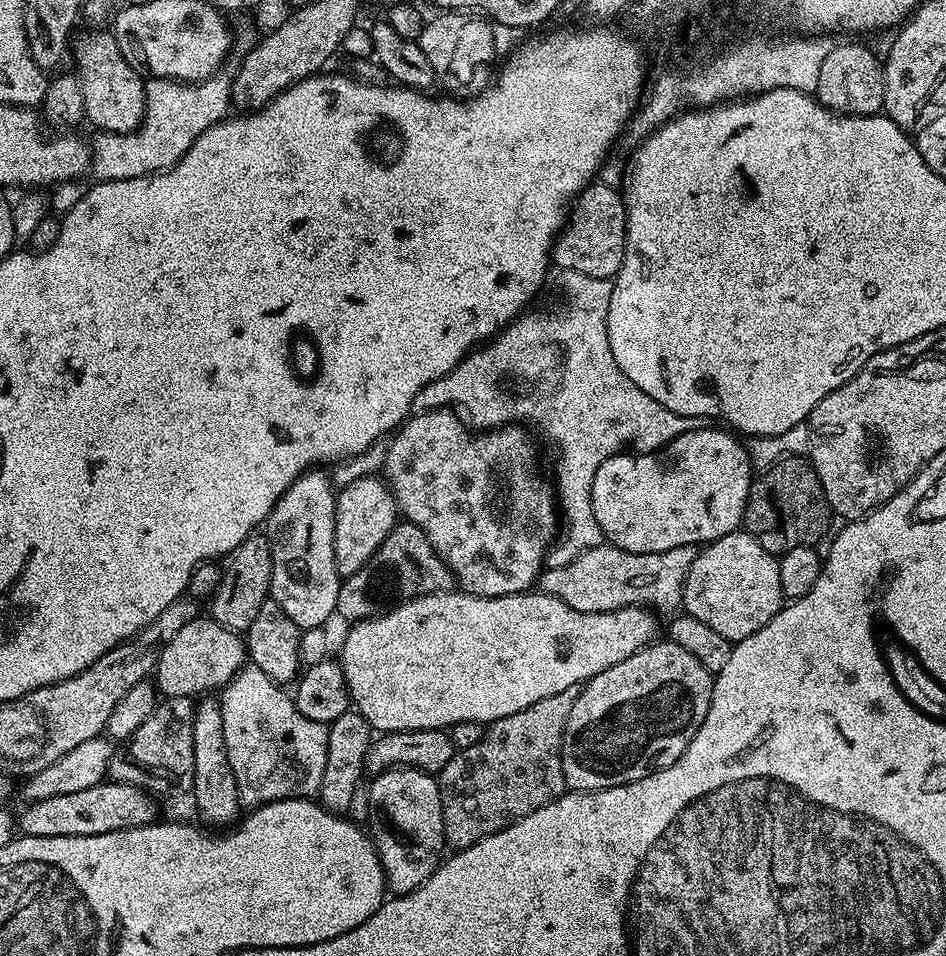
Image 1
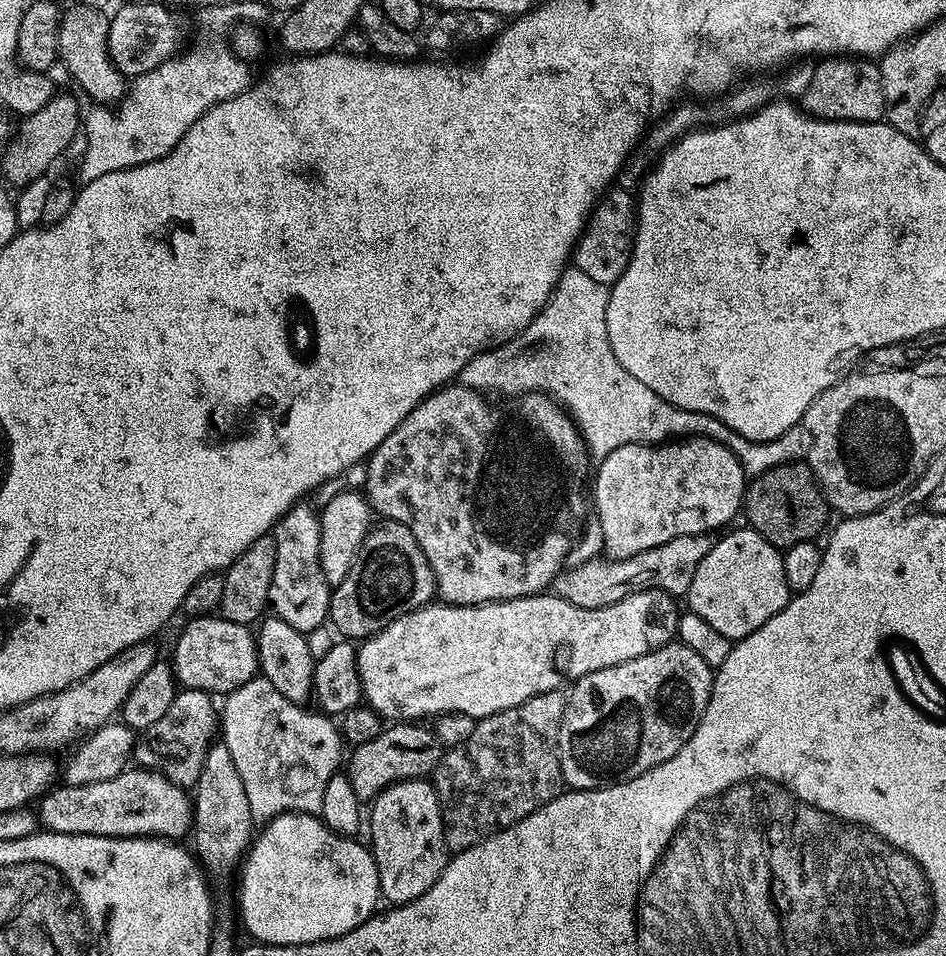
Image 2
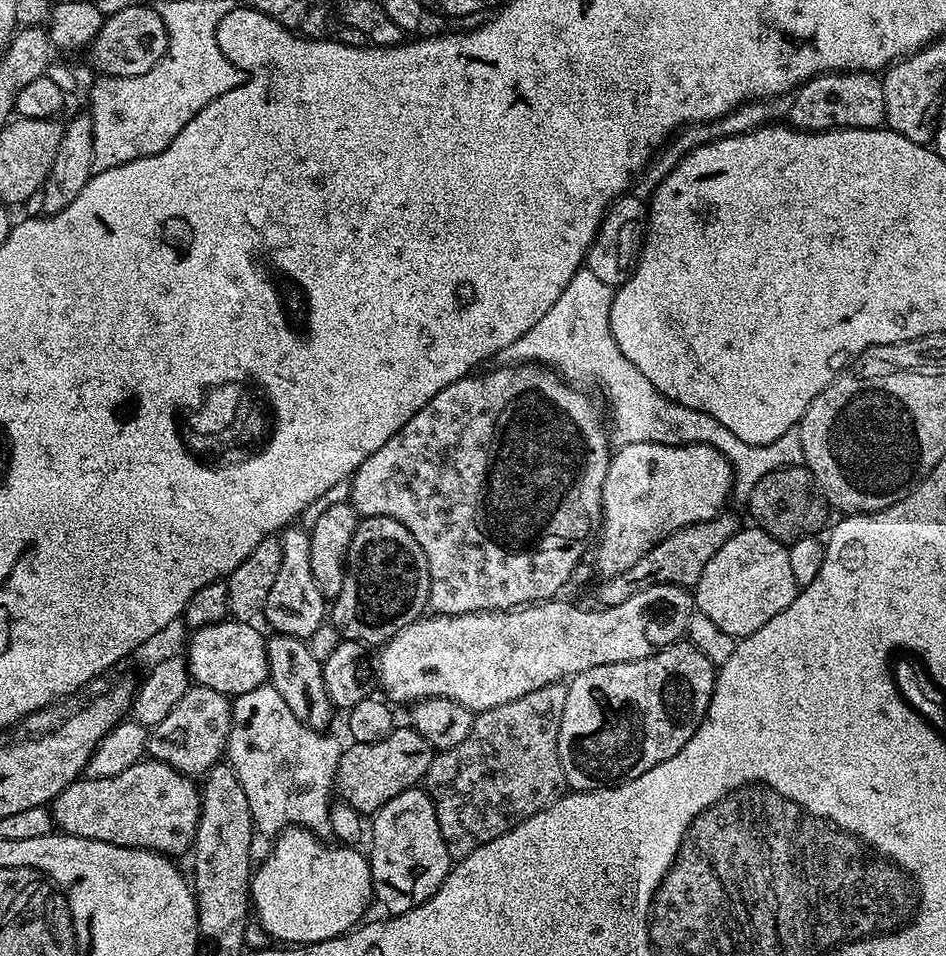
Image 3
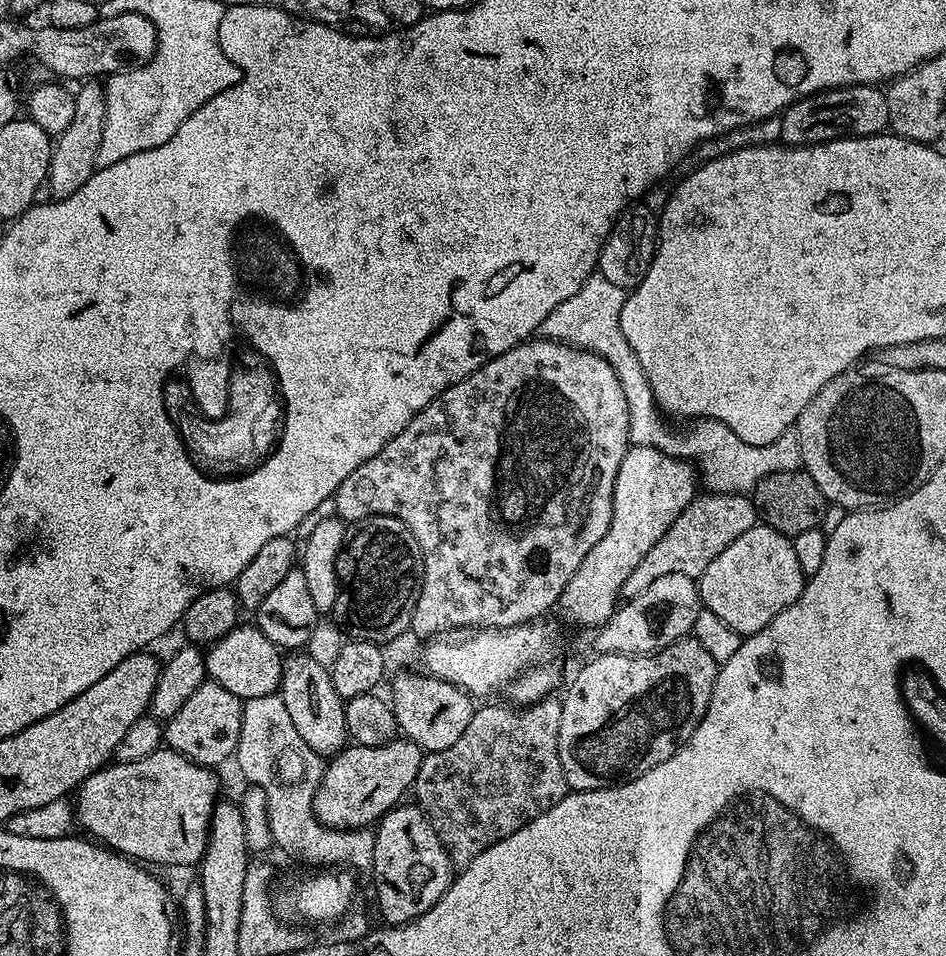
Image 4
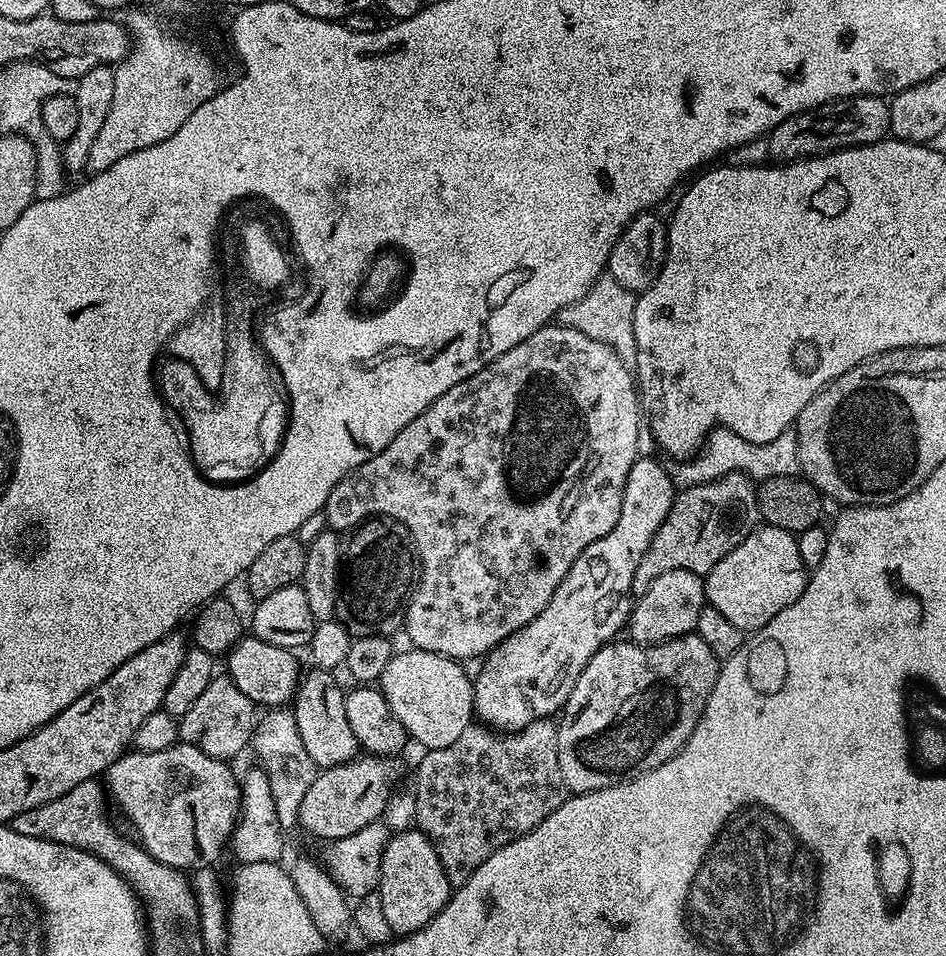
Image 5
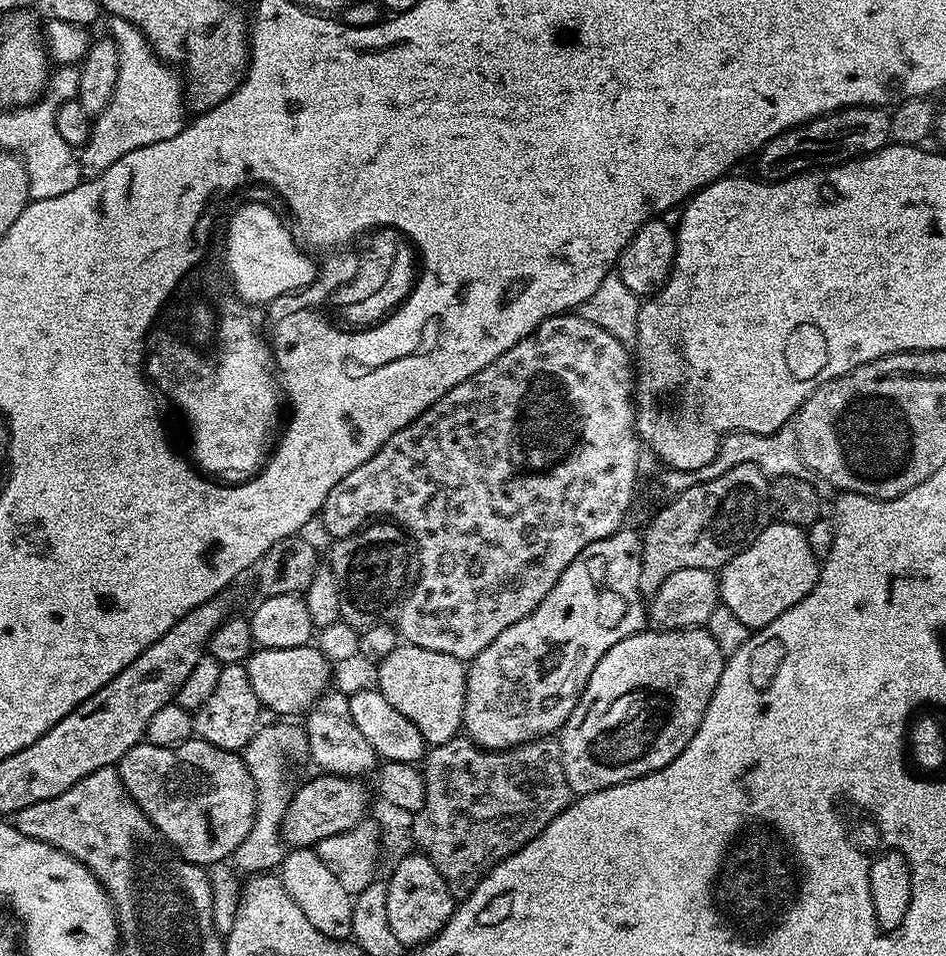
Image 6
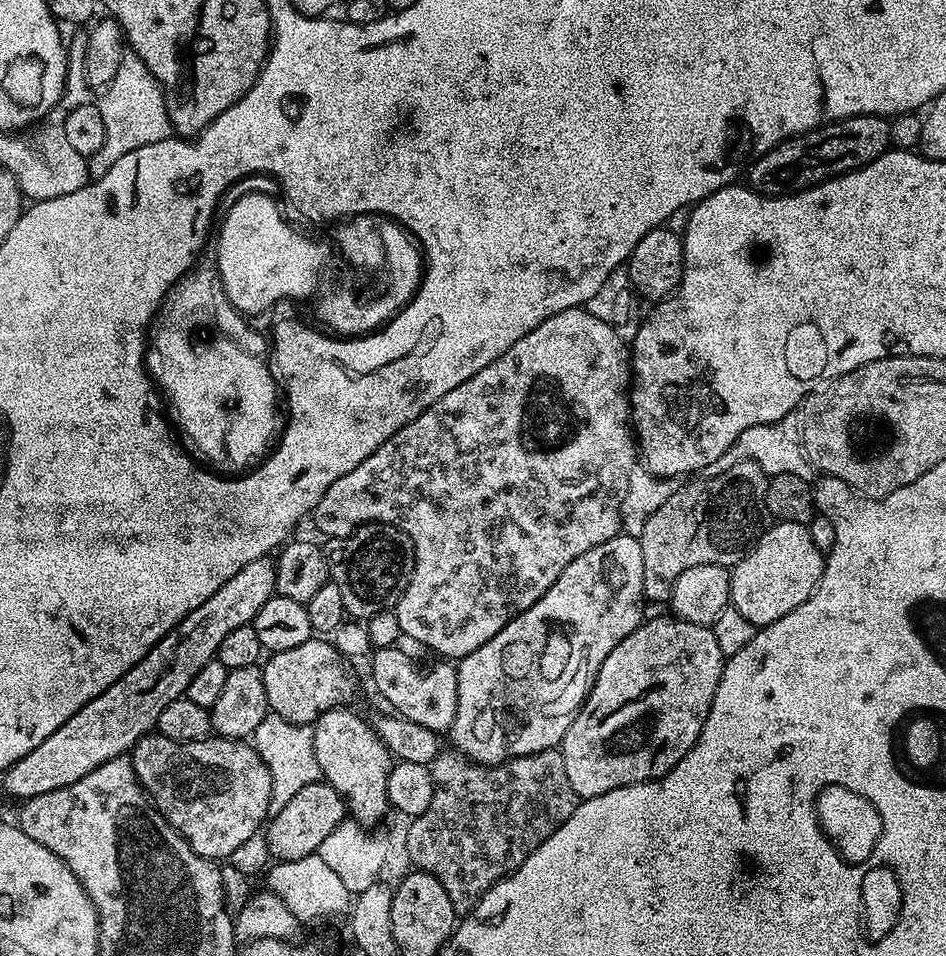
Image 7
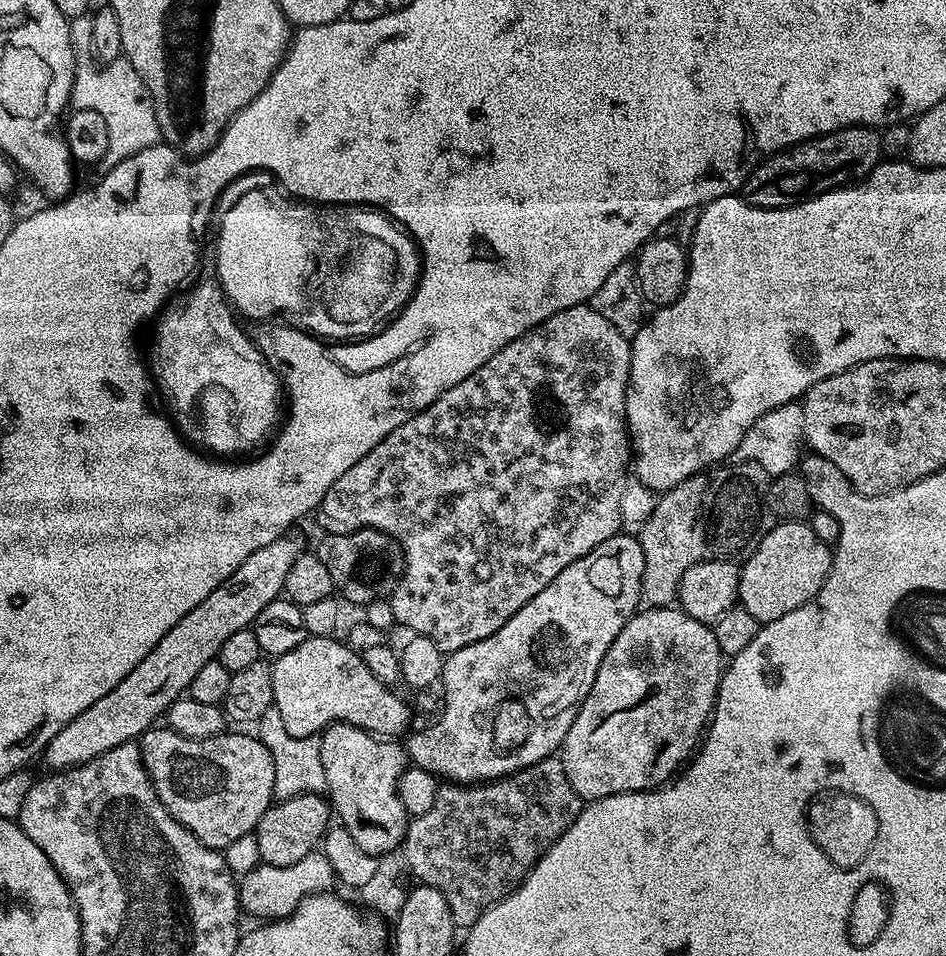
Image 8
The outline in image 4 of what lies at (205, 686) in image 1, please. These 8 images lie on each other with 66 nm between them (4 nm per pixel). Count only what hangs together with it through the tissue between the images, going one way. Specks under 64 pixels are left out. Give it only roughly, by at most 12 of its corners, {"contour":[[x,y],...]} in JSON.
{"contour":[[255,626],[207,649],[207,679],[239,700],[271,696],[281,649]]}

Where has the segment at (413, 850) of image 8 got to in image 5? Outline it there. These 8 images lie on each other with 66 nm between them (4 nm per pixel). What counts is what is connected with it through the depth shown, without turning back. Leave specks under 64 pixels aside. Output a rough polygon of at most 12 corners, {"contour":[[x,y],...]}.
{"contour":[[556,729],[423,753],[415,823],[452,885],[570,793]]}

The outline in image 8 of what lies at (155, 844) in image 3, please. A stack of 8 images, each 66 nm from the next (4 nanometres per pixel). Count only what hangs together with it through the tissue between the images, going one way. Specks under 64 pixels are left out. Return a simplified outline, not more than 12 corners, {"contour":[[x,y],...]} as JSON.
{"contour":[[255,735],[139,737],[166,810],[223,850],[274,803]]}

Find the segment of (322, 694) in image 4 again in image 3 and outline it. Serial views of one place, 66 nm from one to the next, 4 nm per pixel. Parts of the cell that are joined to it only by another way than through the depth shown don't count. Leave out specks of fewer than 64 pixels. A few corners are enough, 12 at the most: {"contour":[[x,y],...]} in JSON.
{"contour":[[266,640],[268,680],[294,718],[327,729],[324,666],[307,643]]}

